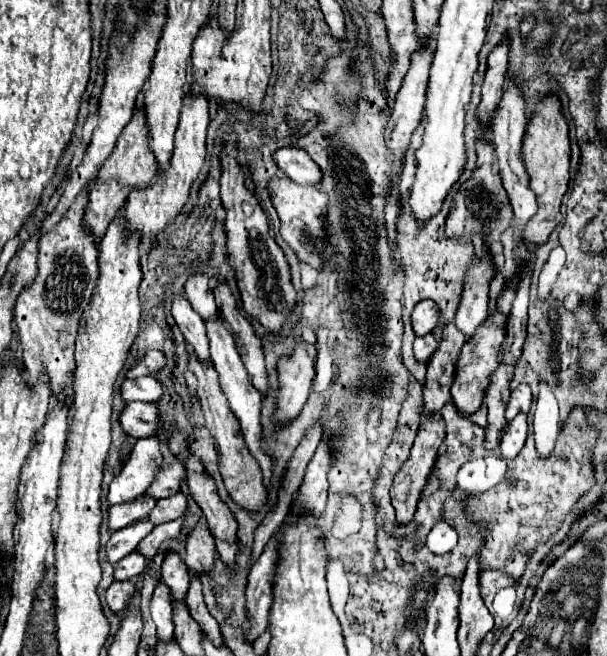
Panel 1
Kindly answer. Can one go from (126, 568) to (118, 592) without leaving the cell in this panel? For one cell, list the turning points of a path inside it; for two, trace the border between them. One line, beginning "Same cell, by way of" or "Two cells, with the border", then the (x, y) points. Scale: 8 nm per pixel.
Two cells, with the border (114, 582), (123, 582), (130, 580), (135, 581)

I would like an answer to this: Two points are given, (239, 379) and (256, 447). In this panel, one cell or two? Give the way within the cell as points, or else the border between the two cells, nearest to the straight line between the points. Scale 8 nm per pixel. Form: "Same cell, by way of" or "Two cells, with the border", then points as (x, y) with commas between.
Same cell, by way of (244, 413)

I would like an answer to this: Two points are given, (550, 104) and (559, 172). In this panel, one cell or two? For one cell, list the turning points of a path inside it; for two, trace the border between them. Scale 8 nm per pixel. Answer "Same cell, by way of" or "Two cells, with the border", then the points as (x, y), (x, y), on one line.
Same cell, by way of (555, 135), (559, 156)

